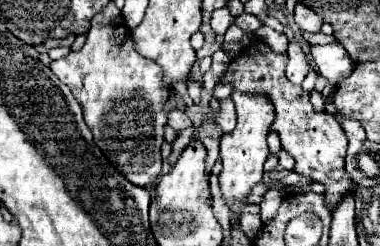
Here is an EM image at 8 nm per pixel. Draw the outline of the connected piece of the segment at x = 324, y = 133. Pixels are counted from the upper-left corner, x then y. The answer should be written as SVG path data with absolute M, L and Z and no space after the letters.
M254 40L230 62L222 82L234 84L240 92L264 92L272 100L276 108L272 130L278 132L282 148L296 160L294 170L306 178L312 178L312 182L324 184L326 206L334 210L336 202L344 198L344 192L352 194L356 190L356 184L344 170L348 138L332 114L318 114L310 102L310 94L286 78L286 64L288 54L274 54L266 42Z

